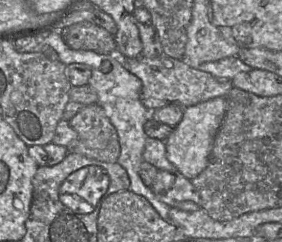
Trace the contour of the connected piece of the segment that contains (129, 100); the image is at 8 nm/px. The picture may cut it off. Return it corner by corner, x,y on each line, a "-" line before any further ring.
57,30
41,34
41,42
52,47
57,52
59,60
65,65
82,63
90,67
92,75
88,84
97,93
97,104
103,108
106,116
117,131
120,144
120,155
117,162
128,174
130,180
129,189
145,197
165,221
171,222
169,218
170,206
160,201
150,187
147,187
143,183
139,175
140,164
143,161
145,142
148,138
144,131
144,124
151,118
150,110
140,100
142,89
141,80
120,63
120,58
116,52
114,54
99,54
94,51
73,50
64,42
61,33

